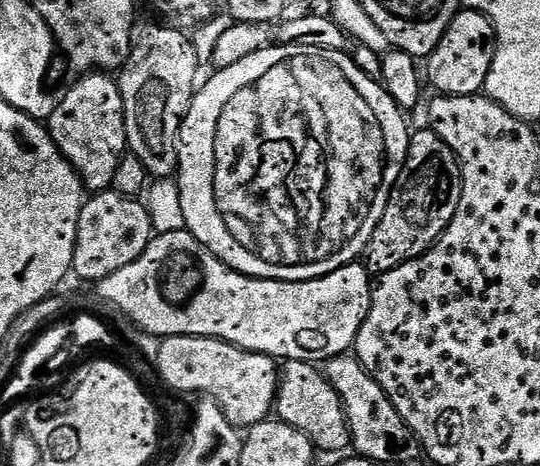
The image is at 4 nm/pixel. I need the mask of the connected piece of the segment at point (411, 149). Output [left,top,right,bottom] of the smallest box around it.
[361,126,462,278]

